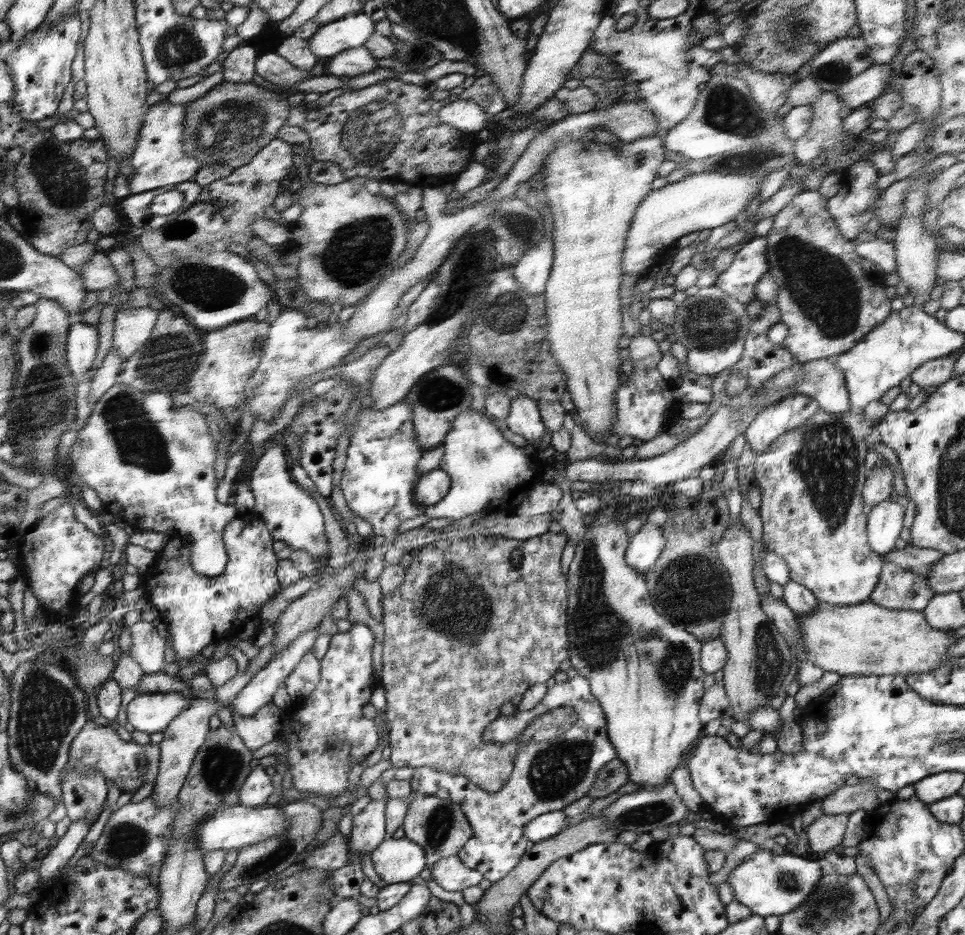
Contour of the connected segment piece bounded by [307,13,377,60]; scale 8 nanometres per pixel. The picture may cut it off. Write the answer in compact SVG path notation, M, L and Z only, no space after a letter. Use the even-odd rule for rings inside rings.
M356 13L322 25L307 41L316 56L327 60L345 50L364 46L376 24L368 14Z

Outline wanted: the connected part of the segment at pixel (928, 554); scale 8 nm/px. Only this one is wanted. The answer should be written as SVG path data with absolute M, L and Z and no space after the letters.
M907 544L904 549L895 548L881 557L883 562L892 562L892 564L896 564L896 566L900 566L900 568L909 572L914 572L920 577L928 577L928 571L932 571L932 567L944 557L944 553L939 550Z

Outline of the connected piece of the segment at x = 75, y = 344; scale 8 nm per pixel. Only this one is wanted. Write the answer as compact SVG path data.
M74 319L67 334L67 363L72 374L82 377L87 373L98 350L98 329L95 325Z

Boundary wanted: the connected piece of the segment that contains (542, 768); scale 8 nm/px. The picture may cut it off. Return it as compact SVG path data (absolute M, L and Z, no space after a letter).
M578 674L572 679L568 678L565 682L556 682L547 690L544 699L532 710L517 710L514 714L500 715L495 721L487 726L483 738L491 743L508 744L517 740L519 736L531 725L532 720L549 710L568 707L576 711L577 720L568 732L564 732L556 741L549 740L540 743L520 743L517 746L515 754L515 768L502 790L492 793L484 790L482 787L474 786L474 783L462 774L450 774L436 770L430 766L416 767L414 775L409 780L413 792L420 794L435 795L439 788L446 788L452 802L459 803L467 819L474 827L474 836L463 846L463 849L457 854L457 857L468 867L478 869L486 880L498 882L504 878L516 865L522 860L524 854L530 848L532 842L526 835L527 825L534 821L536 817L542 814L554 811L562 811L573 802L579 801L580 798L586 797L595 784L596 777L604 766L610 764L618 758L618 751L610 742L607 735L607 717L599 700L591 694L590 683L587 678Z

